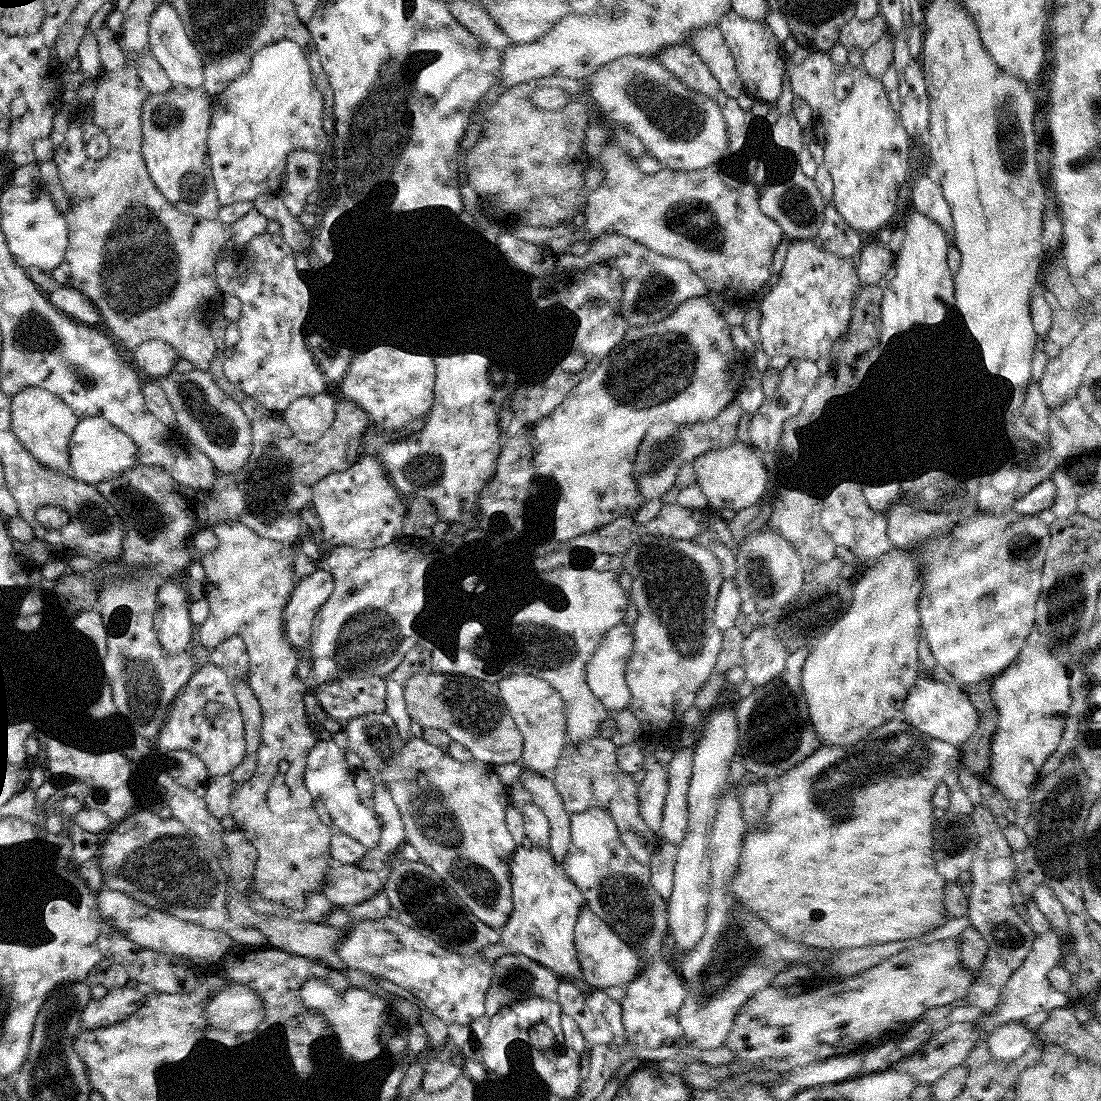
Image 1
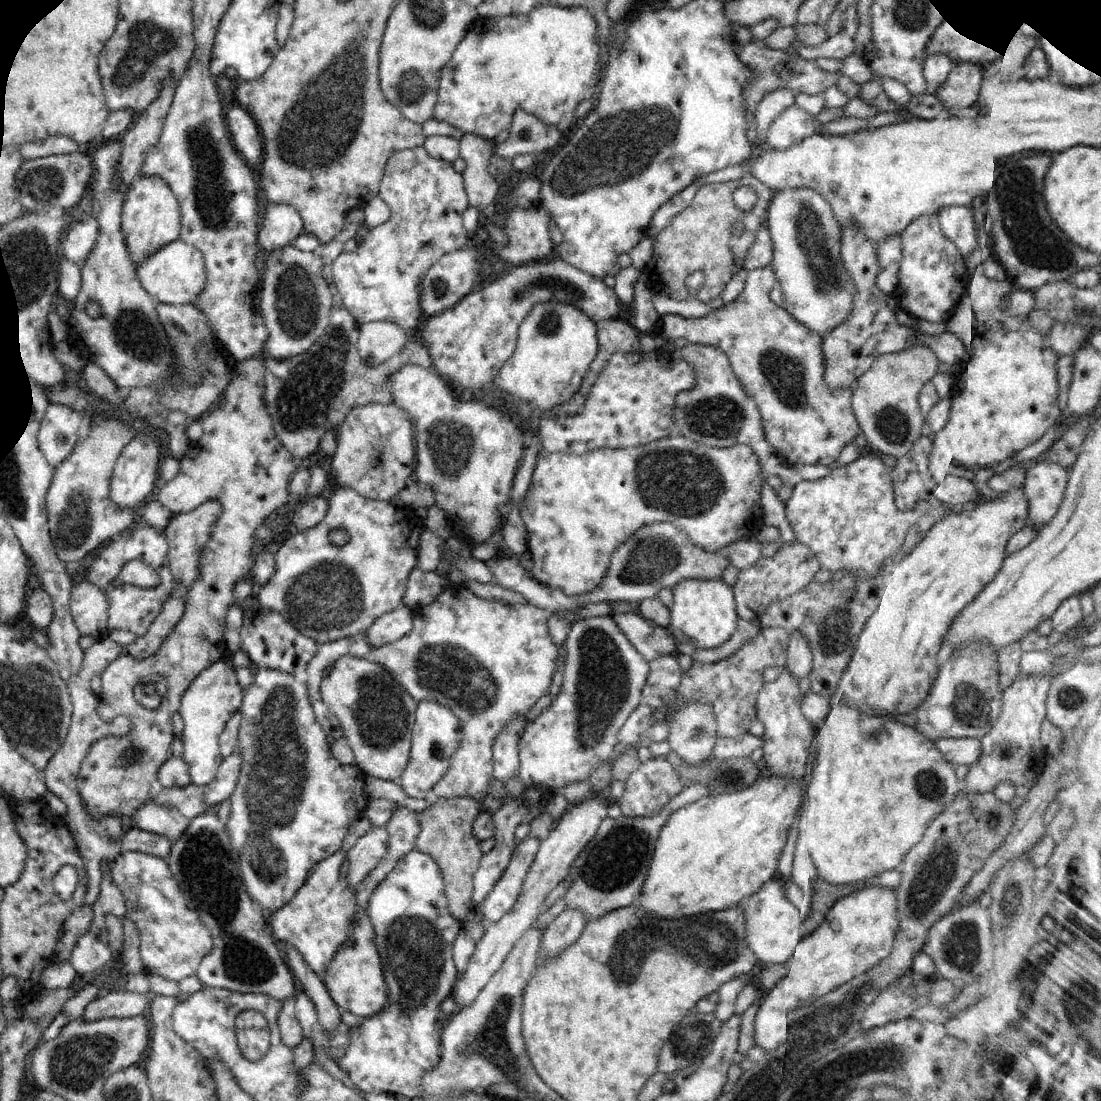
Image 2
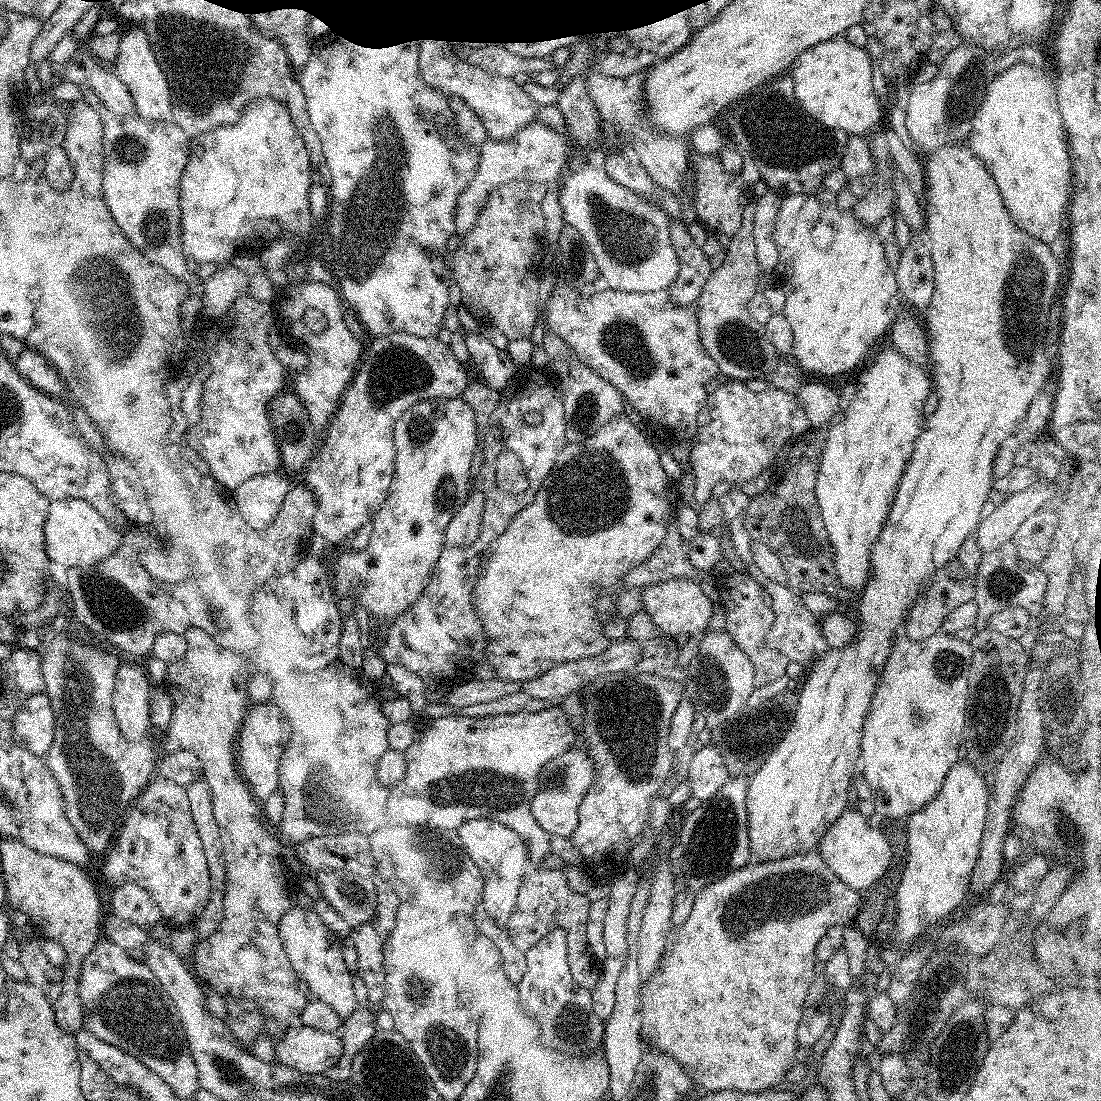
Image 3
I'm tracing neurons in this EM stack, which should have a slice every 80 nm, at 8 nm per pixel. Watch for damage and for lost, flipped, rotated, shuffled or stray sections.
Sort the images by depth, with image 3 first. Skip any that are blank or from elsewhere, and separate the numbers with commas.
3, 1, 2

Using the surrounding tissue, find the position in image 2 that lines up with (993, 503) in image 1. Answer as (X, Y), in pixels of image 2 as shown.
(921, 731)

